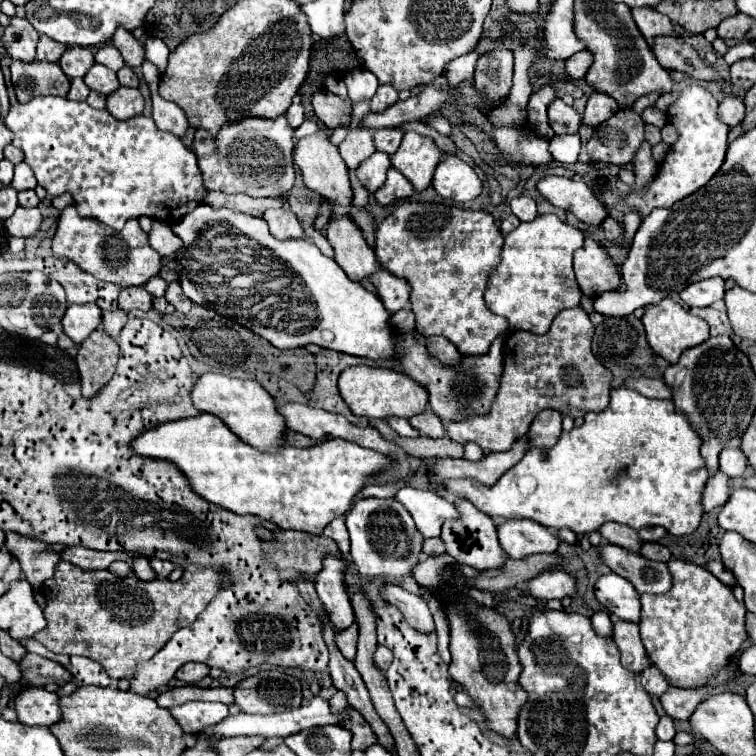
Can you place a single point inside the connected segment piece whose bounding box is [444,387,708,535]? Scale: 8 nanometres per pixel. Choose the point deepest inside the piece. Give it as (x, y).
(638, 462)

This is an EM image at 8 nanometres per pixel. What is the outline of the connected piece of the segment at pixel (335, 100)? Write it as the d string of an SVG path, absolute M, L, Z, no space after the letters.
M320 91L312 97L312 107L316 117L330 129L340 127L344 119L352 119L352 109L344 105L344 101L328 91Z

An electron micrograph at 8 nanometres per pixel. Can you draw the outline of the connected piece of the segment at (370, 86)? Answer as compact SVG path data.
M352 69L344 77L344 83L348 87L348 95L350 95L352 103L366 99L366 97L372 97L378 87L378 79L368 69Z

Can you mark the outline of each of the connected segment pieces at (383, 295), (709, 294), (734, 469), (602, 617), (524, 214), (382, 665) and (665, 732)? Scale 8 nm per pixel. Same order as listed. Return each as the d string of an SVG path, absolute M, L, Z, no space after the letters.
M378 269L372 277L370 277L372 285L376 287L384 307L390 311L390 313L396 313L400 309L406 309L410 307L410 285L400 279L400 277L394 277L390 275L386 269Z
M712 277L712 279L704 279L698 283L688 285L680 297L686 305L694 305L694 307L710 307L716 301L724 299L724 279L722 277Z
M724 449L720 453L720 471L728 477L742 477L744 471L746 471L748 463L746 463L746 457L740 449Z
M596 611L596 613L590 617L590 621L592 621L592 629L594 629L598 635L610 637L610 633L612 633L612 621L610 621L608 613Z
M520 195L520 197L514 197L510 201L510 207L512 207L512 213L520 219L520 221L532 221L536 217L536 203L532 197L526 197L526 195Z
M378 647L376 653L374 653L374 665L376 665L380 671L386 671L386 669L390 667L390 663L392 663L392 653L390 653L390 649Z
M664 715L660 717L660 723L656 727L656 737L662 739L662 741L672 741L672 737L676 735L676 729L674 729L674 719Z

